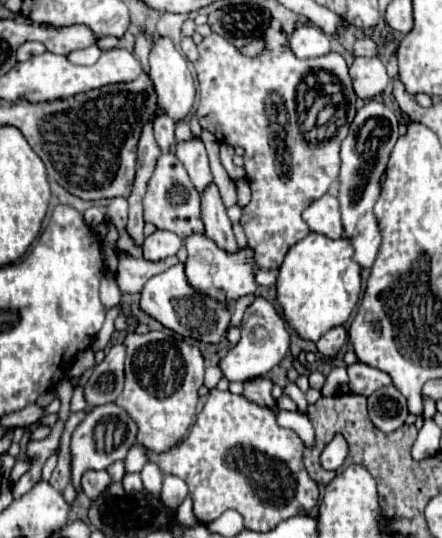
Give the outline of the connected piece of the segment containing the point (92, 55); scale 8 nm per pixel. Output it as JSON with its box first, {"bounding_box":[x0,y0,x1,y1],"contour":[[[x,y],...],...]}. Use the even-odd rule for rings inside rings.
{"bounding_box":[67,44,101,66],"contour":[[[93,44],[93,46],[89,46],[89,48],[83,48],[83,50],[75,50],[75,52],[71,52],[67,58],[69,58],[73,64],[83,64],[83,66],[87,66],[87,64],[97,62],[99,56],[101,56],[101,50]]]}

